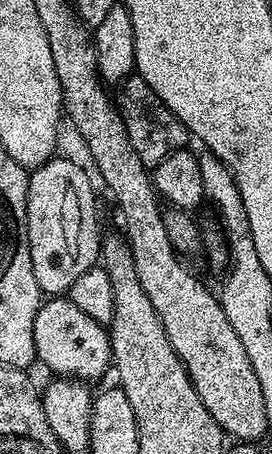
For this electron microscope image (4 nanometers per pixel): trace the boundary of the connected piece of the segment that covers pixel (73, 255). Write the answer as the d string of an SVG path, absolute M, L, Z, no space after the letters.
M60 158L48 159L29 174L26 193L30 265L34 265L34 281L38 281L41 292L48 297L67 296L74 281L97 266L102 242L93 176L88 176L74 160Z

